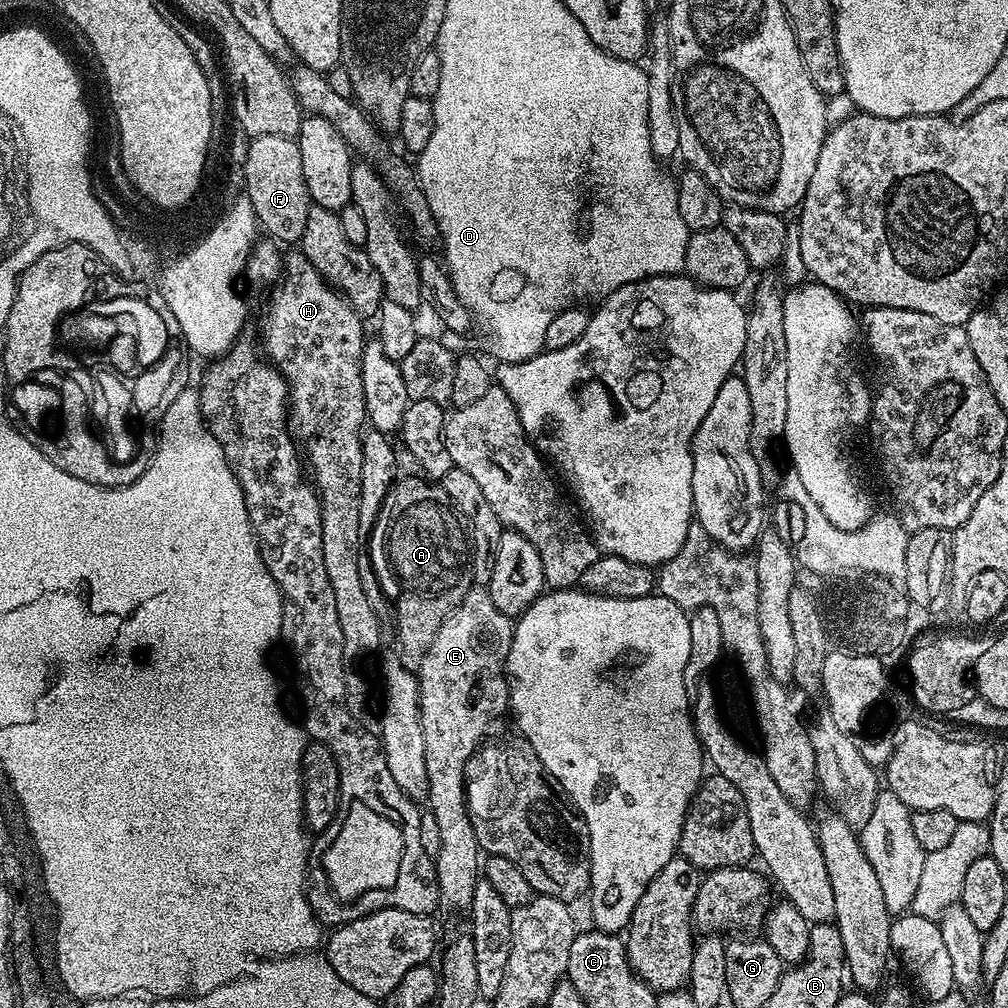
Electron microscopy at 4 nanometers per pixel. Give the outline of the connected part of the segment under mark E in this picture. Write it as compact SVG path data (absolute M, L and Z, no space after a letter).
M483 587L469 588L466 598L442 622L418 673L420 681L420 721L422 738L426 738L426 778L428 779L427 807L438 821L438 854L434 858L440 904L445 908L471 909L474 886L482 876L482 853L468 817L466 773L468 760L489 738L501 735L504 723L509 723L508 678L504 663L512 641L513 617L502 614Z

